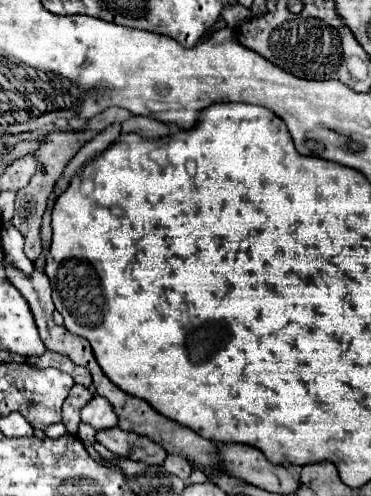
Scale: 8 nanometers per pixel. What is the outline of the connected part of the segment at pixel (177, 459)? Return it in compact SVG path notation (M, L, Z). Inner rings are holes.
M169 454L167 458L165 458L165 462L163 462L163 468L167 470L167 472L171 472L171 474L175 474L175 476L179 476L181 480L187 480L189 478L189 474L191 474L191 464L187 464L187 460L185 458L181 458L181 456L173 456L173 454Z

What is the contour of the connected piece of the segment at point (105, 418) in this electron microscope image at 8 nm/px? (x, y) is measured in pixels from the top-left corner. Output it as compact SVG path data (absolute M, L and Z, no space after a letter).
M95 394L93 400L87 402L87 406L83 406L81 410L81 420L91 424L95 430L103 430L103 428L113 428L117 426L119 418L113 412L113 406L107 398Z

